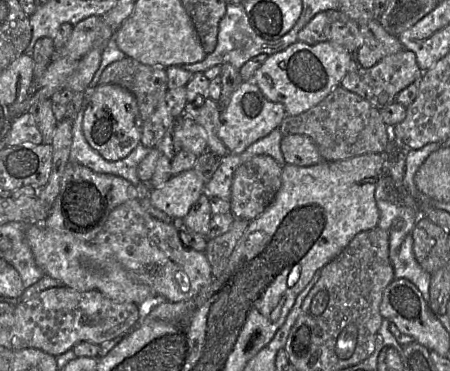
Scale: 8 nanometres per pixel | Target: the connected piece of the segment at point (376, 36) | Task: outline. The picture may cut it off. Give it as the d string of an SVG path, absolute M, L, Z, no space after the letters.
M377 18L359 26L363 45L358 50L358 61L363 67L371 67L382 58L405 48L398 37L389 34L382 27Z

